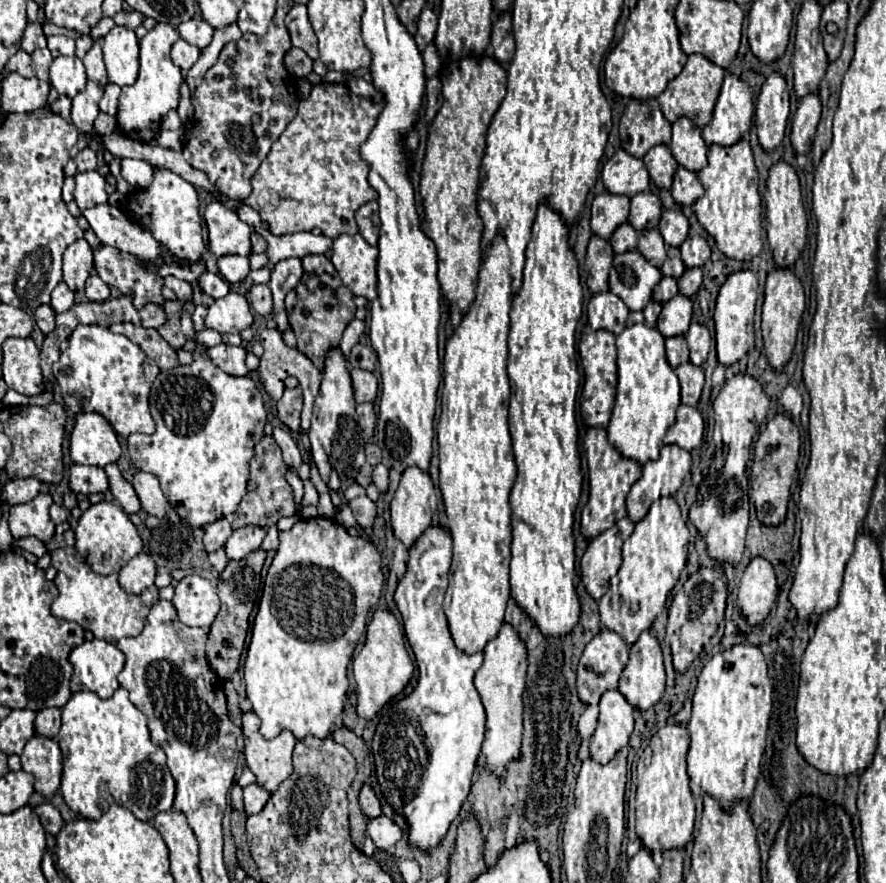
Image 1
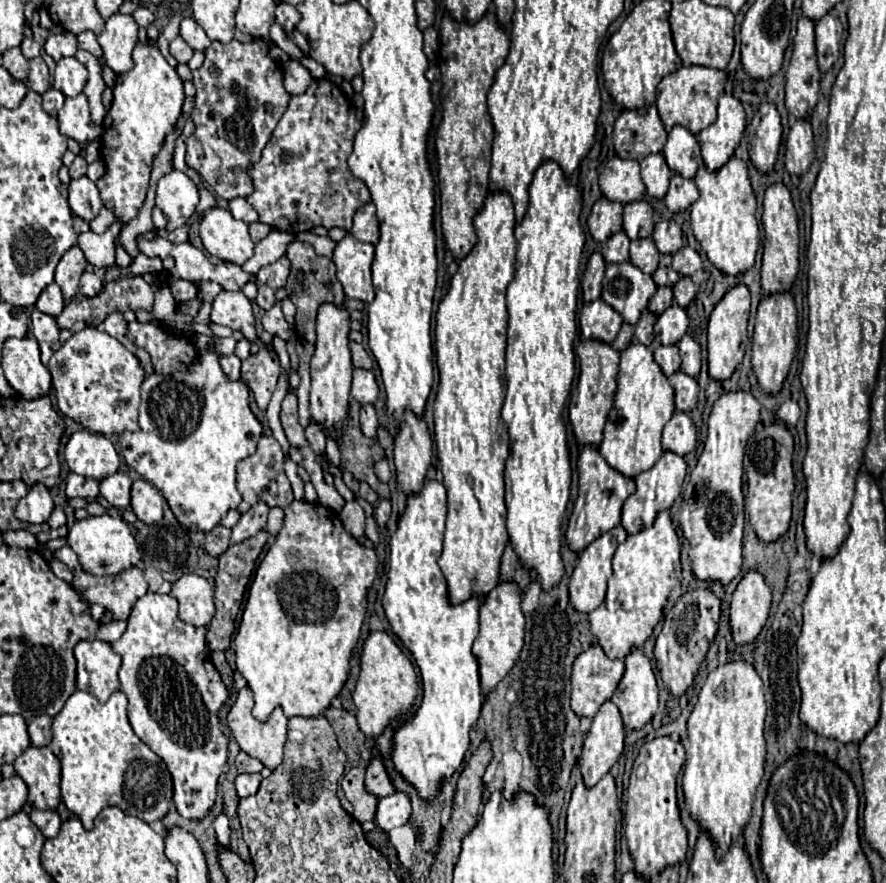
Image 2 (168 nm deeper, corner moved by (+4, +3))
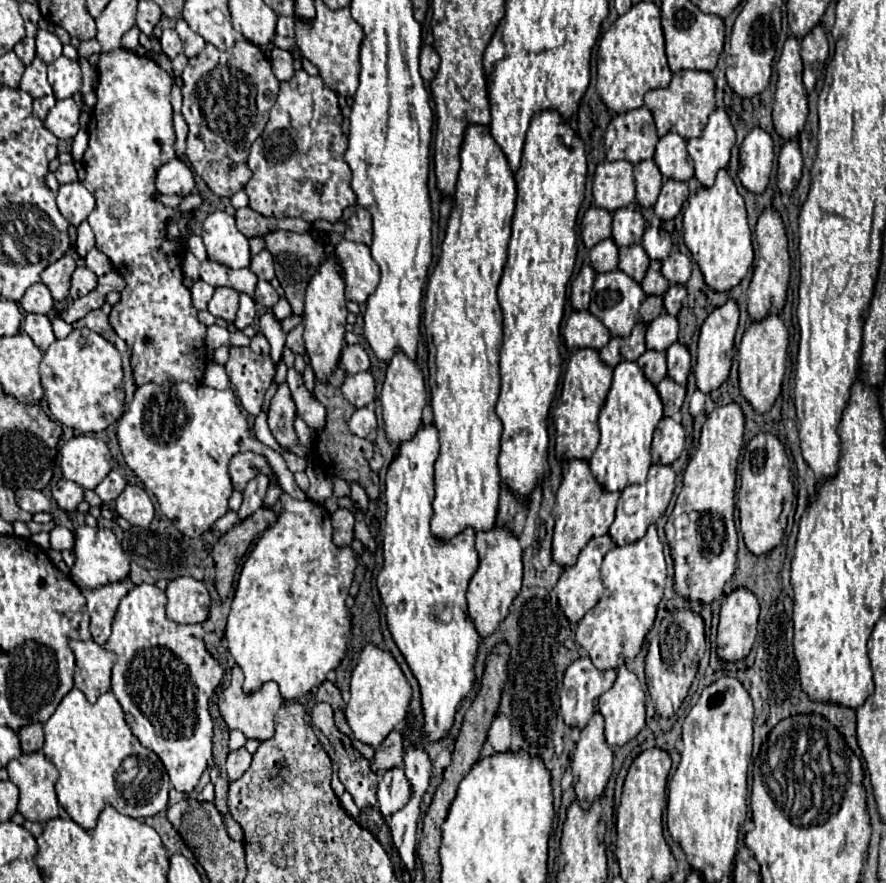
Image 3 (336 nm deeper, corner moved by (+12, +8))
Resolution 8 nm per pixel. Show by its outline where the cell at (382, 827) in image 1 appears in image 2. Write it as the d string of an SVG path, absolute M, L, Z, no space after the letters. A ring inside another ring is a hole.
M394 792L394 794L378 800L374 822L380 830L390 832L396 826L408 824L410 814L412 814L412 808L410 808L408 796L400 794L400 792Z

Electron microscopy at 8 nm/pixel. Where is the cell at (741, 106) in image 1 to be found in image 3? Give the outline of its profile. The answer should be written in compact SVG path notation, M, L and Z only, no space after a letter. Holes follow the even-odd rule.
M716 109L708 119L702 137L688 141L688 153L696 167L694 177L702 187L712 187L716 173L728 167L734 143L736 133L726 111Z

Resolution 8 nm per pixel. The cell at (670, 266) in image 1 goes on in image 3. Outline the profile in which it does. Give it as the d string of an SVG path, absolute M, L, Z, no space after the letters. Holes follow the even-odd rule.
M660 261L650 263L650 269L648 269L648 273L646 273L646 277L642 279L640 285L642 285L646 295L660 295L662 297L668 291L670 283L660 273Z

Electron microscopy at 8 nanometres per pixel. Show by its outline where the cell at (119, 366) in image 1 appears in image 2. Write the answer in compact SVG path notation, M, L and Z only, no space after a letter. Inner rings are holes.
M84 328L72 334L72 338L52 354L48 370L52 374L52 386L60 412L70 416L74 422L104 436L122 434L124 430L140 430L138 406L144 370L140 360L114 336L108 336L98 328Z

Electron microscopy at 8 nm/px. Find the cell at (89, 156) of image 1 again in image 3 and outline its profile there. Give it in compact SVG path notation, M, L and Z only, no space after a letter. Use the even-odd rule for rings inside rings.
M62 163L58 169L56 169L56 179L60 185L66 185L66 183L74 183L76 181L76 169L72 163Z

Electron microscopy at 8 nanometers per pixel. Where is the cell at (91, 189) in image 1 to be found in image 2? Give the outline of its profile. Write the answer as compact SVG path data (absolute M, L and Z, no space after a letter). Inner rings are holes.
M88 176L76 178L68 184L68 202L72 212L86 222L94 220L98 216L98 210L102 208L98 186Z

